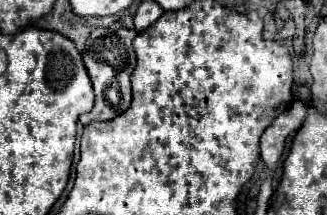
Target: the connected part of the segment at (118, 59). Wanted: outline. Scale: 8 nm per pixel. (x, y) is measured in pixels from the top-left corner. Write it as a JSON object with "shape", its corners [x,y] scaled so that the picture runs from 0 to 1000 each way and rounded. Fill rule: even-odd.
{"shape":[[[297,130],[272,158],[254,233],[254,288],[260,326],[278,363],[284,428],[291,428],[291,484],[278,521],[248,530],[242,558],[254,577],[291,567],[291,558],[346,558],[358,530],[376,530],[401,484],[401,335],[413,316],[413,242],[407,242],[407,177],[419,167],[413,140],[394,130]]]}

